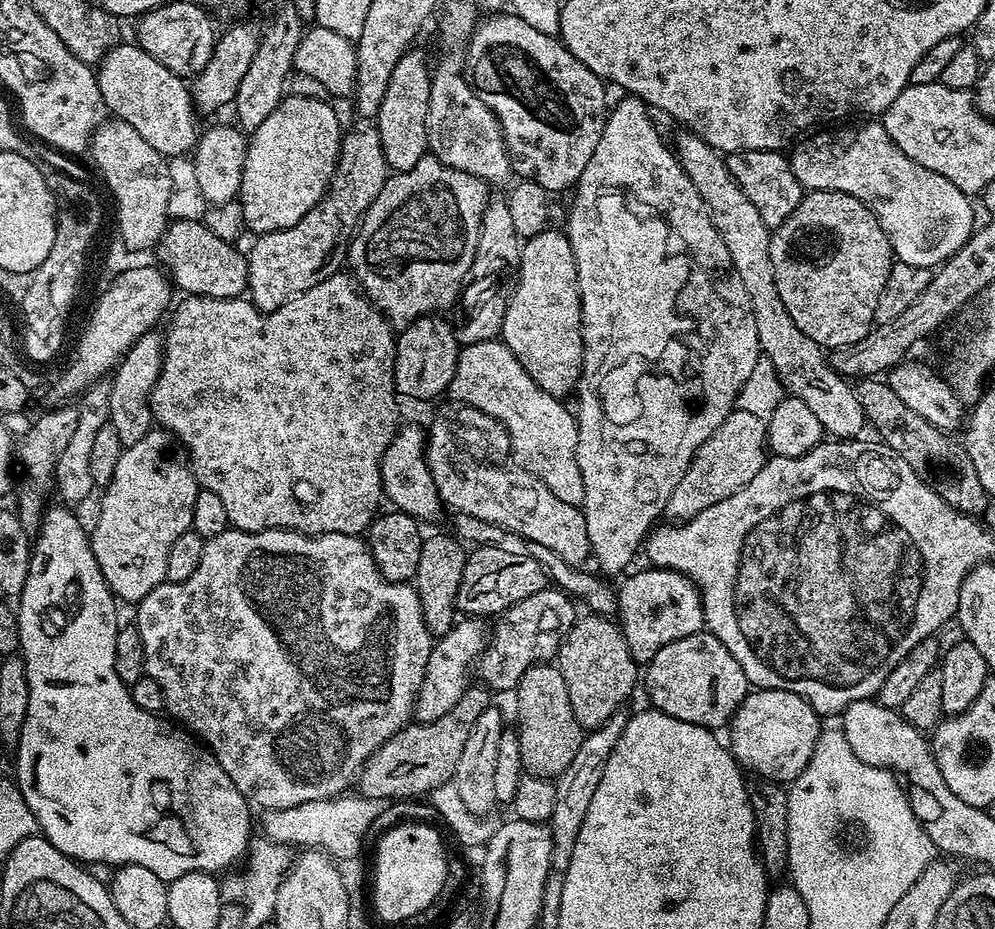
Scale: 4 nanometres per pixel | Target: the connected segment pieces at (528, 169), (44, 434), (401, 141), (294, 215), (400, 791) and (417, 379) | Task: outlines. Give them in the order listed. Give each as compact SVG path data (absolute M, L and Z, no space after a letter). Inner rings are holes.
M492 14L473 27L466 45L466 75L472 89L486 102L498 118L504 145L512 157L512 170L519 179L538 182L550 194L571 189L582 178L586 162L590 162L598 138L608 121L609 89L594 70L582 66L574 54L557 37L542 34L534 26L526 26L514 14Z
M58 406L60 408L38 418L32 424L26 434L19 437L14 448L14 460L24 471L24 481L19 481L20 501L14 504L14 511L22 526L30 534L40 531L40 524L44 520L46 503L44 504L44 491L51 489L54 484L56 474L56 463L58 458L62 458L62 450L66 450L66 445L70 442L70 437L74 434L74 429L78 426L77 407Z
M409 50L398 58L398 66L394 66L394 74L390 74L382 106L374 117L374 126L382 138L382 154L386 154L386 162L393 173L418 166L420 159L428 152L426 110L430 106L432 68L430 60L428 64L427 58L416 51Z
M291 94L285 95L279 106L250 133L244 154L244 173L240 183L238 200L244 208L244 227L252 234L277 232L294 226L324 196L328 184L338 162L342 127L336 112L328 100L314 98L298 98Z
M469 686L462 694L458 706L454 706L454 710L450 710L450 714L442 714L442 718L438 718L433 724L412 722L396 732L377 752L373 752L372 757L365 763L358 776L359 791L372 799L390 802L390 800L404 800L407 796L427 797L436 788L449 783L455 777L458 757L461 756L462 750L466 746L466 738L470 738L470 730L474 730L474 722L478 722L482 710L490 707L489 689L484 686L479 687Z
M440 314L423 316L410 326L399 329L394 354L394 386L397 397L408 400L432 400L444 396L458 366L461 345L456 341L457 329Z

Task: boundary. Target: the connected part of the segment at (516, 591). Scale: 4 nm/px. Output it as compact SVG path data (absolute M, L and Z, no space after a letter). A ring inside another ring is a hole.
M473 547L468 552L466 570L462 570L462 582L456 595L457 609L468 618L489 618L503 614L507 608L538 590L549 587L546 570L532 556L508 554L493 547Z

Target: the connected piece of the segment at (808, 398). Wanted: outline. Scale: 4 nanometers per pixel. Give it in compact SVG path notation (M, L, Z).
M687 130L677 131L676 144L674 151L680 165L684 167L684 173L694 182L694 190L698 190L698 198L706 206L710 214L710 222L714 222L714 230L722 234L722 242L726 242L726 250L730 250L730 262L732 269L738 274L742 286L746 286L746 295L750 297L750 306L754 310L754 327L758 329L758 342L763 359L774 362L774 370L778 370L778 378L784 384L785 393L802 398L806 406L817 416L818 422L822 422L825 433L836 440L854 440L861 435L860 432L866 428L864 411L856 397L855 387L845 377L840 376L830 363L825 349L814 342L814 338L806 338L798 326L794 326L794 318L786 310L782 298L778 298L778 282L774 282L774 262L770 262L770 242L772 241L772 232L762 222L762 214L758 214L758 209L750 198L738 186L738 182L730 174L727 159L715 148L711 148L698 134Z

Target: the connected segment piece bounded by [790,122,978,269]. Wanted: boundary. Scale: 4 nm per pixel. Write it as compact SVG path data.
M883 123L836 128L832 136L824 131L809 135L809 140L801 139L791 149L794 178L805 190L841 192L858 198L878 218L899 263L935 269L972 237L978 221L968 201L969 193L958 190L942 174L906 158L886 134Z

